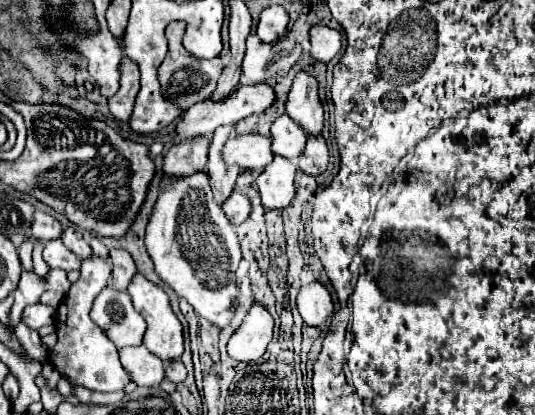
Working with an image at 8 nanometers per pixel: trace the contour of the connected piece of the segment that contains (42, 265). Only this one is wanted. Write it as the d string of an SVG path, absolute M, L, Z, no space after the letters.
M37 241L33 247L32 261L35 273L40 276L46 275L50 270L50 267L45 263L42 257L42 251L43 243L41 243L41 241Z

